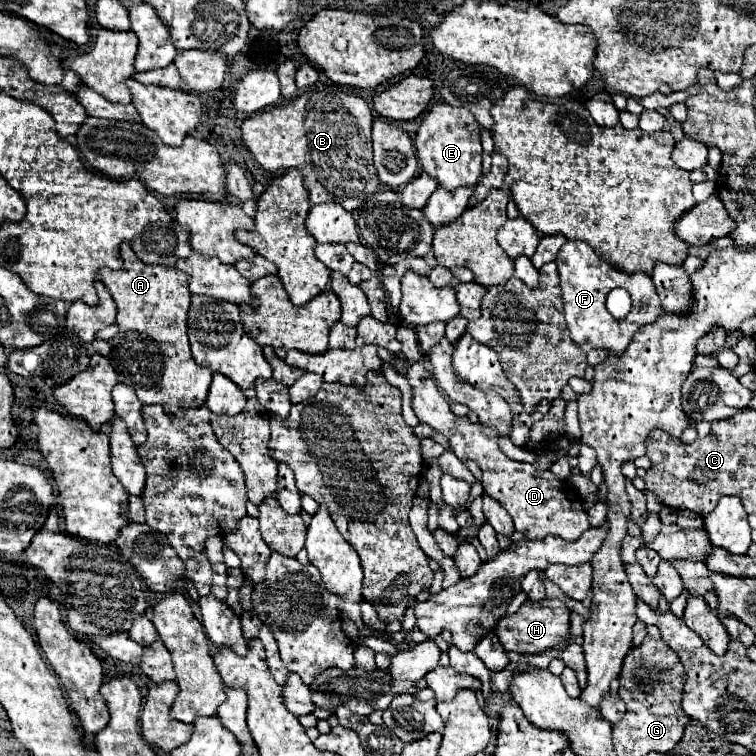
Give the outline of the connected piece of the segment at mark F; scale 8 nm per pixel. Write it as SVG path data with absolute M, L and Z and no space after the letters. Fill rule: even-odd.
M566 241L556 257L560 287L562 287L562 301L564 301L564 319L570 333L570 339L588 353L590 349L604 349L612 355L620 355L626 351L632 335L646 323L658 319L664 309L658 301L658 293L654 289L652 279L646 273L626 275L614 269L610 263L602 261L590 245L582 241ZM622 287L630 293L632 311L624 319L616 319L606 311L606 295L614 289Z

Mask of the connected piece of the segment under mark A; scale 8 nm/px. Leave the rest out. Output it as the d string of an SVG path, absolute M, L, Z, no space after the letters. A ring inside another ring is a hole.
M128 243L120 249L124 265L118 271L112 269L100 269L100 281L106 285L106 289L112 293L116 305L118 305L118 335L110 341L112 353L110 363L114 365L118 373L118 381L124 385L132 385L136 389L138 399L144 405L162 405L164 413L176 415L178 411L190 409L190 407L202 407L208 395L208 387L212 383L212 371L198 367L192 359L190 345L188 345L188 333L186 333L186 315L190 307L190 291L188 291L188 275L176 267L164 267L163 265L146 265L142 263L132 247Z

